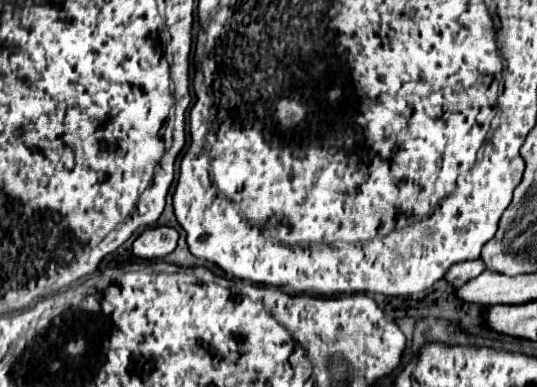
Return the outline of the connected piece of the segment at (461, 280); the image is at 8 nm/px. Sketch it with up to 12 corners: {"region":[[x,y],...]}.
{"region":[[481,259],[455,263],[447,271],[453,287],[461,287],[479,275],[485,265]]}

